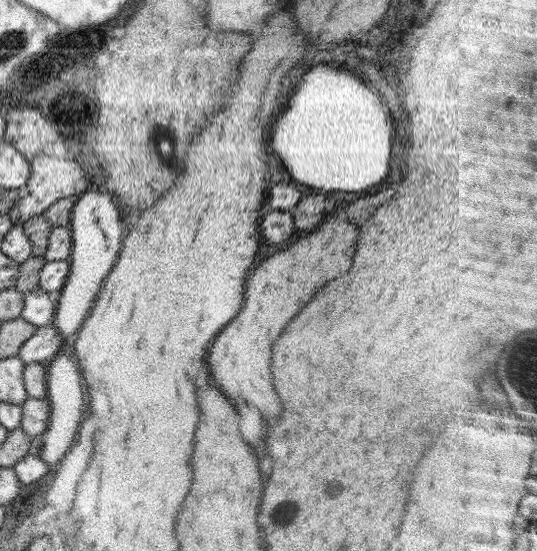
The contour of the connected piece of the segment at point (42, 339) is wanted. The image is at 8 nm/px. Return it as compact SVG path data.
M50 322L46 326L37 327L36 332L20 347L17 356L24 364L37 362L48 365L57 353L64 350L60 348L62 340L65 339Z

